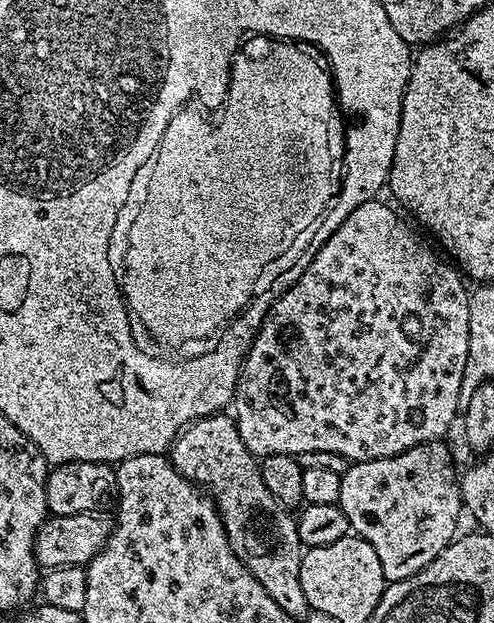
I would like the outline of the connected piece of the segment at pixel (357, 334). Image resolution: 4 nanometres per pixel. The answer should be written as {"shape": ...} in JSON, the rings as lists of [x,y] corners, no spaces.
{"shape":[[[374,199],[355,207],[355,211],[351,211],[351,215],[347,215],[341,226],[321,244],[303,275],[299,275],[297,282],[265,313],[265,320],[261,322],[253,345],[241,364],[231,402],[231,413],[237,422],[239,435],[254,457],[260,459],[280,453],[296,455],[331,451],[335,455],[343,455],[351,463],[383,459],[428,441],[442,440],[446,436],[444,433],[452,427],[453,420],[458,420],[463,405],[463,371],[467,367],[470,290],[465,289],[462,274],[444,256],[437,257],[438,250],[432,244],[424,245],[420,237],[422,234],[392,204],[389,205],[384,205],[381,199]]]}

